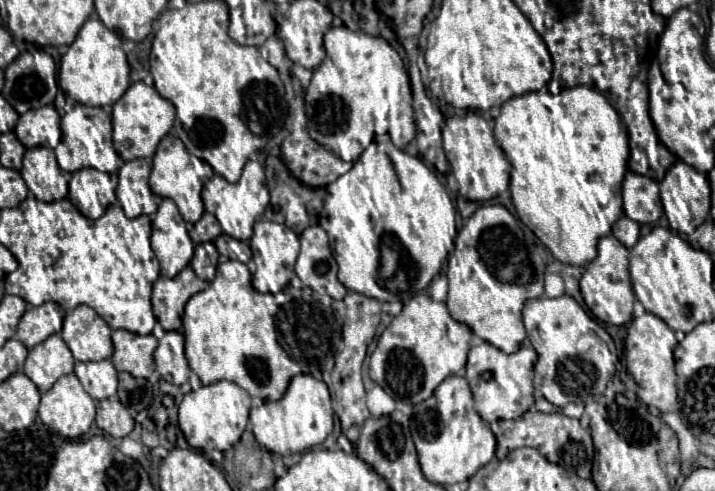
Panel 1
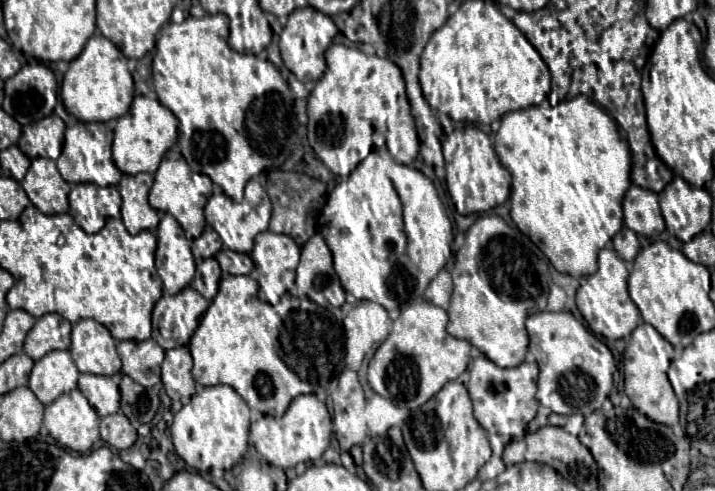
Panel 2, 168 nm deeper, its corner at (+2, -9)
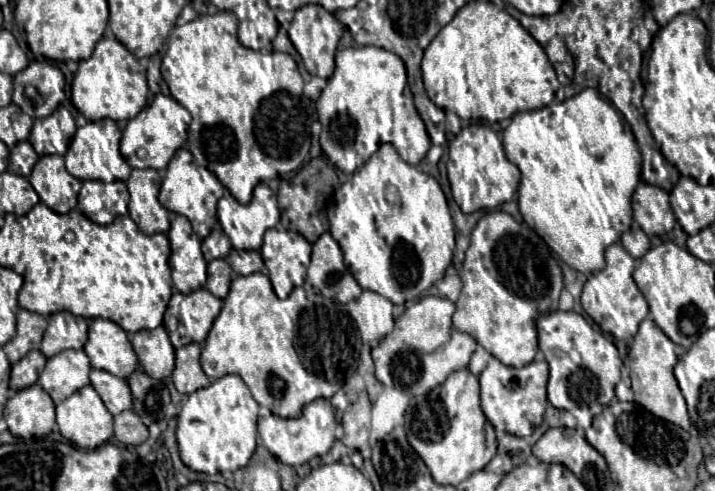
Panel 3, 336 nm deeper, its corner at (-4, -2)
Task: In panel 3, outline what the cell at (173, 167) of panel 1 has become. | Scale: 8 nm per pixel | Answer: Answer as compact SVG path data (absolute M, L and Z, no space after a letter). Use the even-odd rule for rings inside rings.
M181 147L175 153L175 157L171 159L169 167L167 167L167 175L165 175L163 185L161 185L159 201L169 211L179 213L179 215L185 215L191 221L193 231L199 237L205 239L209 235L209 231L213 229L215 221L217 221L217 199L221 199L223 193L225 193L225 187L219 183L219 179L217 179L215 174L211 173L205 167L195 165L193 155L185 147Z

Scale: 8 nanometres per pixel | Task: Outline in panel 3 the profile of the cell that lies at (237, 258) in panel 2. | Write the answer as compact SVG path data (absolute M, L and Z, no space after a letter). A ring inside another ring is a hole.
M231 251L227 257L227 263L231 263L231 269L237 275L251 275L263 269L263 257L259 251Z

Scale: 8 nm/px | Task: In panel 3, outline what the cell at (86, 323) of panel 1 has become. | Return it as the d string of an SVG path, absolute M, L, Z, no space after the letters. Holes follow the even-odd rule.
M93 319L89 323L85 353L89 355L93 367L105 369L123 379L127 379L139 367L139 359L127 333L109 319Z

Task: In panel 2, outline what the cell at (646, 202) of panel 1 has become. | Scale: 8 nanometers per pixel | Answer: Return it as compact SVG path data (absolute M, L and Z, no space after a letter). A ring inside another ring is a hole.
M631 184L631 188L625 192L623 212L625 212L625 226L635 234L651 238L665 230L657 194L651 190Z

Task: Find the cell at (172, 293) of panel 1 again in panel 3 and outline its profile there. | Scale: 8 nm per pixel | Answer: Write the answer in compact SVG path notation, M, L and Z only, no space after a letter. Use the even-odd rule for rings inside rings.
M207 289L193 291L191 295L175 293L167 305L163 321L173 347L179 349L189 343L203 343L221 307L223 301Z

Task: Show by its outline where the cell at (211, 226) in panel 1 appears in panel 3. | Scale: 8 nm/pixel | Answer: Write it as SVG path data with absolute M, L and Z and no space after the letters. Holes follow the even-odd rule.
M217 225L207 239L202 240L201 246L203 256L207 262L219 257L227 257L227 253L231 251L231 241L227 239L227 235L223 235L223 229Z

